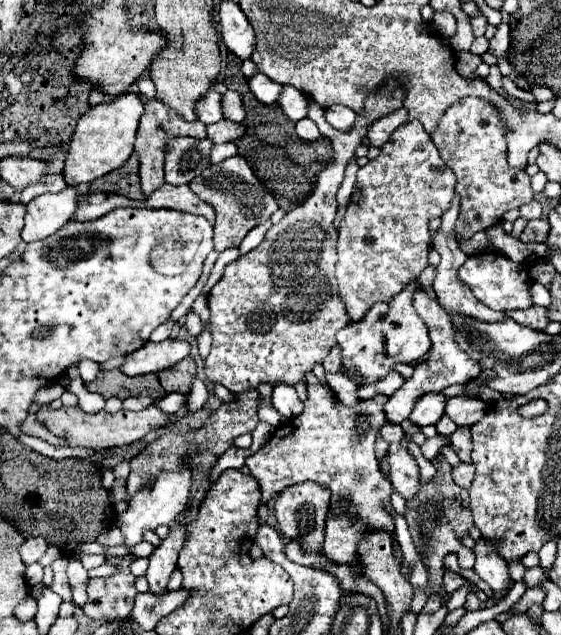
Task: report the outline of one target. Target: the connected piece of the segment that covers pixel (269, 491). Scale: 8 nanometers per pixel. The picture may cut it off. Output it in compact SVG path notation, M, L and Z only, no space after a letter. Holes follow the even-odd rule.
M313 372L305 374L305 388L307 400L305 410L293 418L293 424L281 424L273 436L245 460L245 466L251 474L259 480L261 500L267 504L273 494L279 494L287 486L297 482L319 482L331 490L331 500L337 502L339 498L351 500L351 512L341 518L327 518L325 526L325 542L323 552L335 564L347 564L355 572L361 572L357 562L357 544L365 534L367 526L387 528L389 532L395 530L393 518L387 510L383 510L383 502L391 498L391 482L381 474L377 460L375 460L375 436L379 428L385 424L383 404L387 396L375 396L369 400L361 400L355 408L345 406L335 400L331 388L317 380ZM353 514L359 514L361 520L355 524L351 520Z

